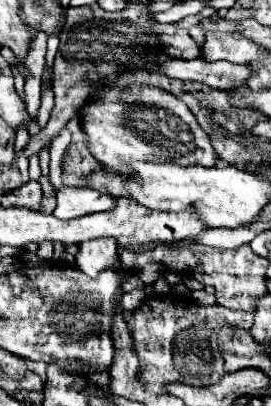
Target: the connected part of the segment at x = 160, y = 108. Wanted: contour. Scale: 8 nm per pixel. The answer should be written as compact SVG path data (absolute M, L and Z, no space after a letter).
M131 86L119 94L101 92L99 102L83 106L81 122L91 154L115 172L131 172L131 162L215 166L219 160L211 138L205 136L187 104L155 86Z

